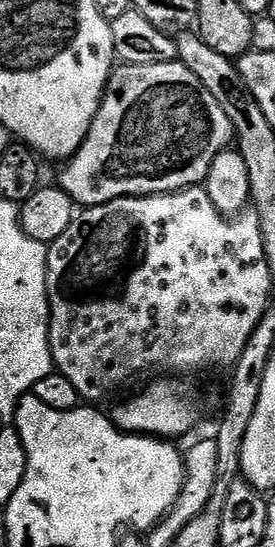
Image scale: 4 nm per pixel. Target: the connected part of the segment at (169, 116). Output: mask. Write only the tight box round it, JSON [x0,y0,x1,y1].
[60,61,234,208]

